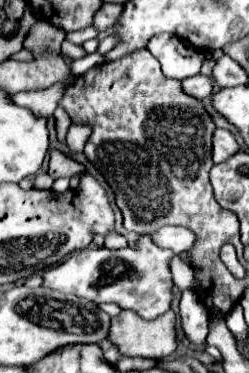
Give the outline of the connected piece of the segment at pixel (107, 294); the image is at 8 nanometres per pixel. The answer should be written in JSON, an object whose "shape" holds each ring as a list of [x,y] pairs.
{"shape":[[[139,236],[137,248],[123,248],[123,250],[107,250],[99,246],[85,248],[63,264],[47,270],[43,274],[45,288],[59,290],[65,294],[75,294],[79,298],[87,298],[95,304],[113,302],[121,310],[133,310],[143,320],[155,320],[169,310],[171,304],[171,272],[169,272],[169,258],[173,256],[171,250],[161,250],[151,242],[151,236]]]}

